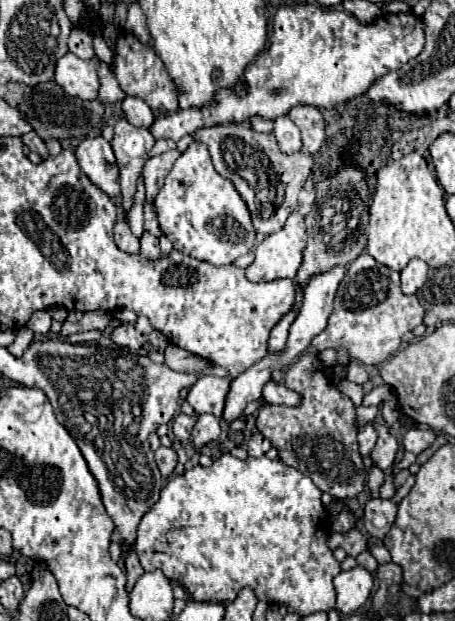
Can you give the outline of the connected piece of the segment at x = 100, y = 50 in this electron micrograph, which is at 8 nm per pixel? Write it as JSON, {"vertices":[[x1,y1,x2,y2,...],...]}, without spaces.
{"vertices":[[95,35,95,37,93,37,93,47,95,47,95,55,97,55,101,61,105,61,107,65,113,65,115,55,113,55,113,51,105,45,105,41,103,41,101,35]]}

